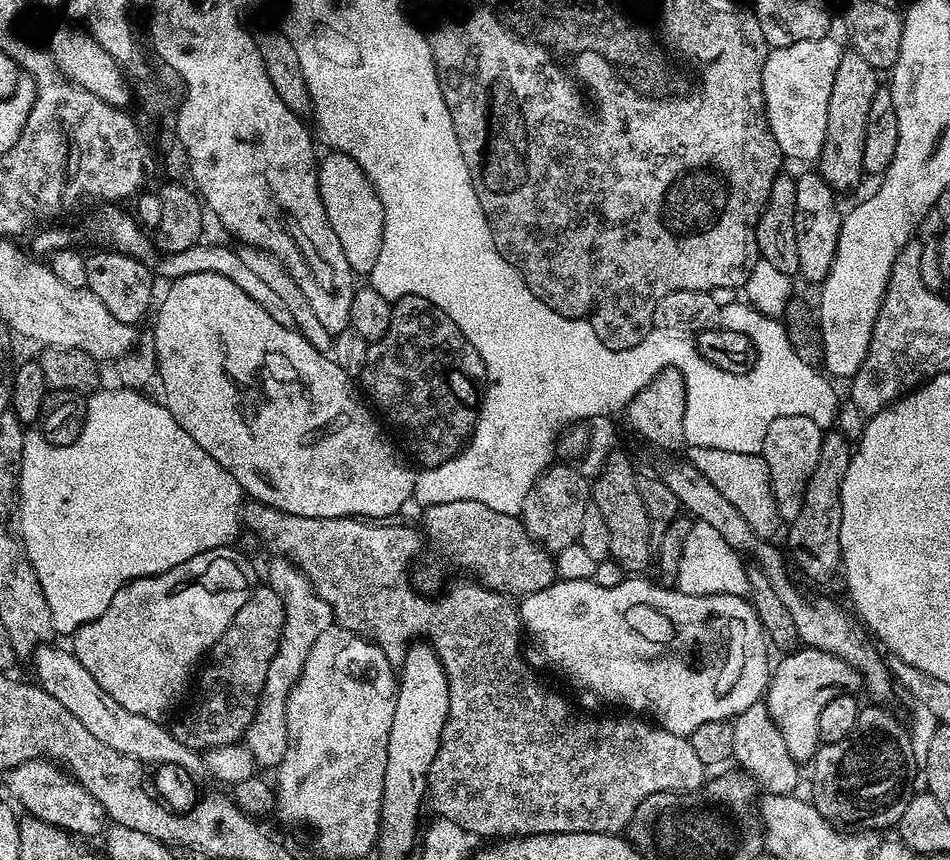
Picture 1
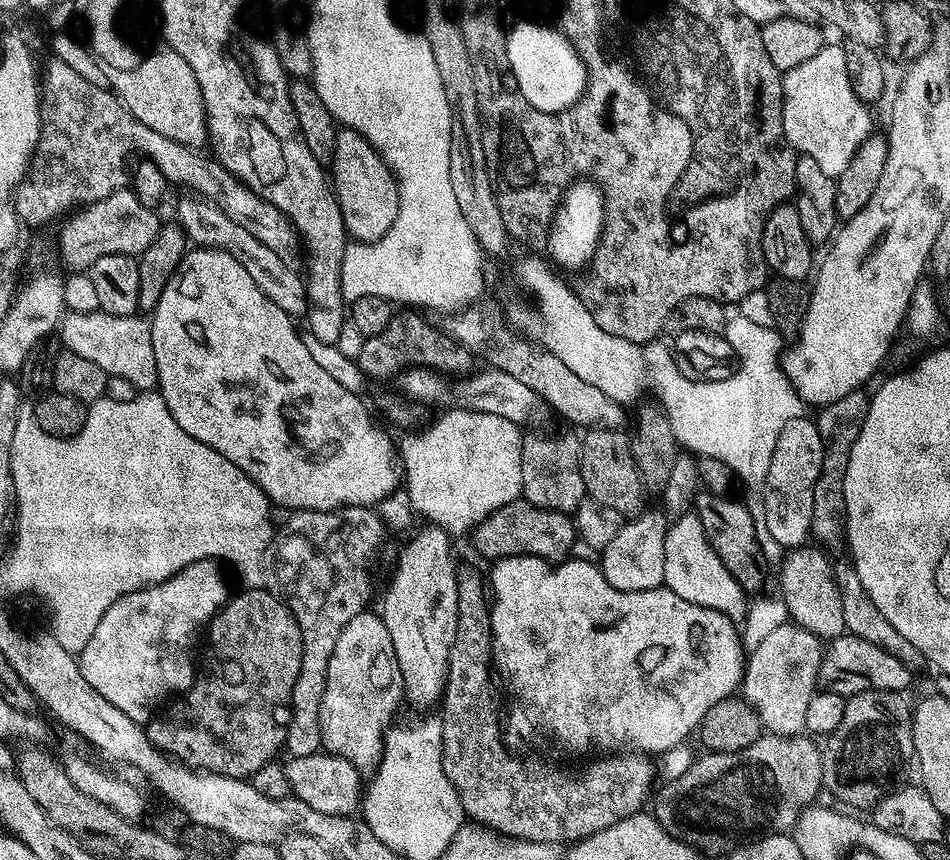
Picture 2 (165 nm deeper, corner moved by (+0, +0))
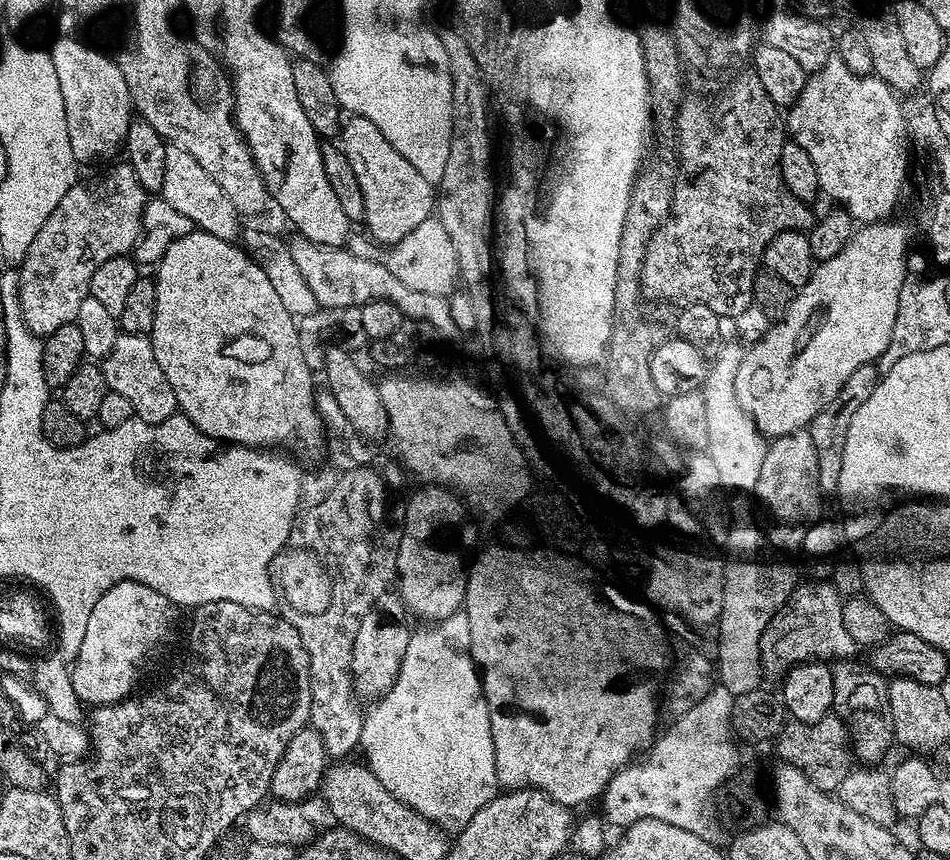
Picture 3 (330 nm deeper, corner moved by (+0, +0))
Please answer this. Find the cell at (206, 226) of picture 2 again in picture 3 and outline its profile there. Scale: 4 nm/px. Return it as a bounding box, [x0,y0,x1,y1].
[160,144,242,241]

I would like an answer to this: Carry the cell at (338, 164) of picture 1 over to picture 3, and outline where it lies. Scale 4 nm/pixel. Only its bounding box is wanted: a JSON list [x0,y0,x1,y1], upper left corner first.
[338,114,437,246]

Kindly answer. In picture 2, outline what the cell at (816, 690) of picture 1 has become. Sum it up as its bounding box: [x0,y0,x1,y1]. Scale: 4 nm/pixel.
[818,634,914,698]

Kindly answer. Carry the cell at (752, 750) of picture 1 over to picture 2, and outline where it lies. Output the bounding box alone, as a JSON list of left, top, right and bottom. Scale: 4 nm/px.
[742,622,825,736]

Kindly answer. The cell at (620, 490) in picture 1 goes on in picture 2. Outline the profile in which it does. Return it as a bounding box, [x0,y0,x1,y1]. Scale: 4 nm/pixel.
[580,428,646,518]

